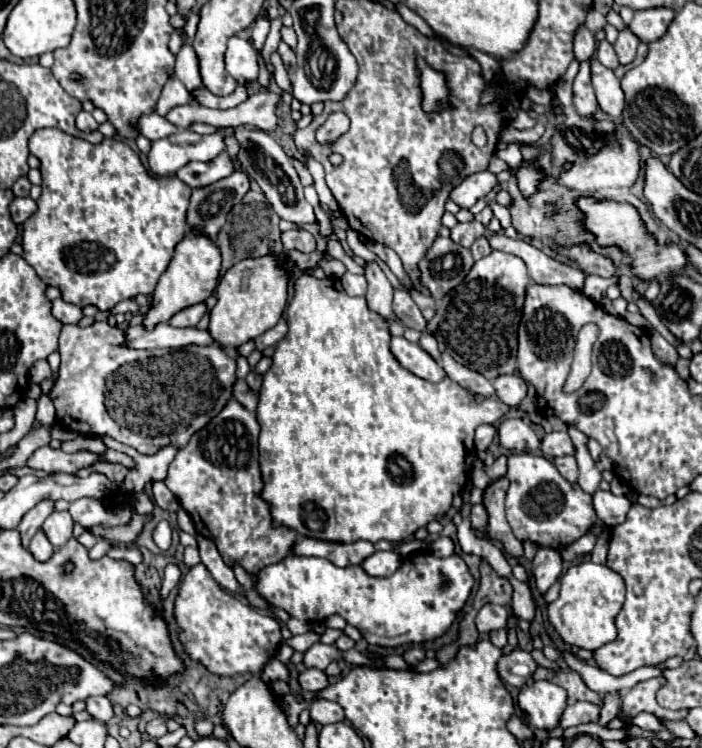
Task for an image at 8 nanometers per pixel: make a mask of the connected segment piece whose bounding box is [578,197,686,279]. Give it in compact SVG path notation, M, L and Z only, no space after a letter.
M578 199L580 209L586 213L586 227L596 235L600 245L620 245L632 259L632 269L642 279L658 279L676 273L684 267L686 255L676 245L660 247L654 237L646 235L644 225L636 213L636 209L628 203L614 203L614 201L594 201L594 199Z

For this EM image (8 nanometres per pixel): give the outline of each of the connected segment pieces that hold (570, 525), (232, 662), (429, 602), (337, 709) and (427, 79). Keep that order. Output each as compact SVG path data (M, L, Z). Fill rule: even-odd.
M518 453L508 457L510 487L506 493L506 519L520 541L530 541L538 547L564 549L590 533L596 523L592 495L580 489L578 483L566 481L552 461L542 455Z
M202 563L192 567L178 585L178 595L174 601L174 621L180 629L178 637L188 657L198 661L218 677L260 673L264 663L276 653L278 645L282 643L278 621L218 587L218 583Z
M425 551L408 557L392 577L370 577L360 565L336 567L328 559L288 555L282 563L266 566L257 574L256 589L290 617L314 623L336 613L354 625L370 645L396 647L440 637L464 607L472 585L474 579L462 557L440 559ZM446 579L450 585L444 583Z
M316 699L310 705L310 719L320 723L320 725L338 723L338 721L344 721L344 709L338 703L334 703L334 701Z
M418 59L418 69L422 71L422 91L424 91L424 101L422 107L424 111L434 111L440 107L446 107L448 99L448 87L444 83L444 75L430 69L422 59Z

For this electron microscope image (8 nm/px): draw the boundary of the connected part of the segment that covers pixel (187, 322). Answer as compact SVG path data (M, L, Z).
M196 303L192 307L186 307L186 309L178 311L168 323L172 327L196 327L196 323L206 315L206 311L208 311L206 303Z

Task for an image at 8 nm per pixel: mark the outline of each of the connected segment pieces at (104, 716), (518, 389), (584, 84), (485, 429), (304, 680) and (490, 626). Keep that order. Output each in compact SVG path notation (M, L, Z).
M90 697L90 699L86 699L86 711L94 719L100 719L100 721L108 721L114 715L114 709L112 709L112 703L110 703L108 697Z
M500 375L498 379L494 379L494 389L500 401L504 401L506 405L518 405L526 393L526 381L520 375Z
M580 63L580 71L574 79L574 107L578 115L586 119L594 119L594 111L598 109L598 101L594 97L594 89L590 83L590 63Z
M480 425L480 427L476 429L476 439L474 439L476 449L478 449L478 451L488 449L488 445L490 445L492 439L494 439L494 435L496 435L496 427L494 427L494 425Z
M304 669L298 675L298 683L300 683L302 691L320 691L328 685L328 677L320 669Z
M484 605L476 615L476 627L480 635L486 635L494 629L502 629L504 623L508 623L508 611L502 605Z

